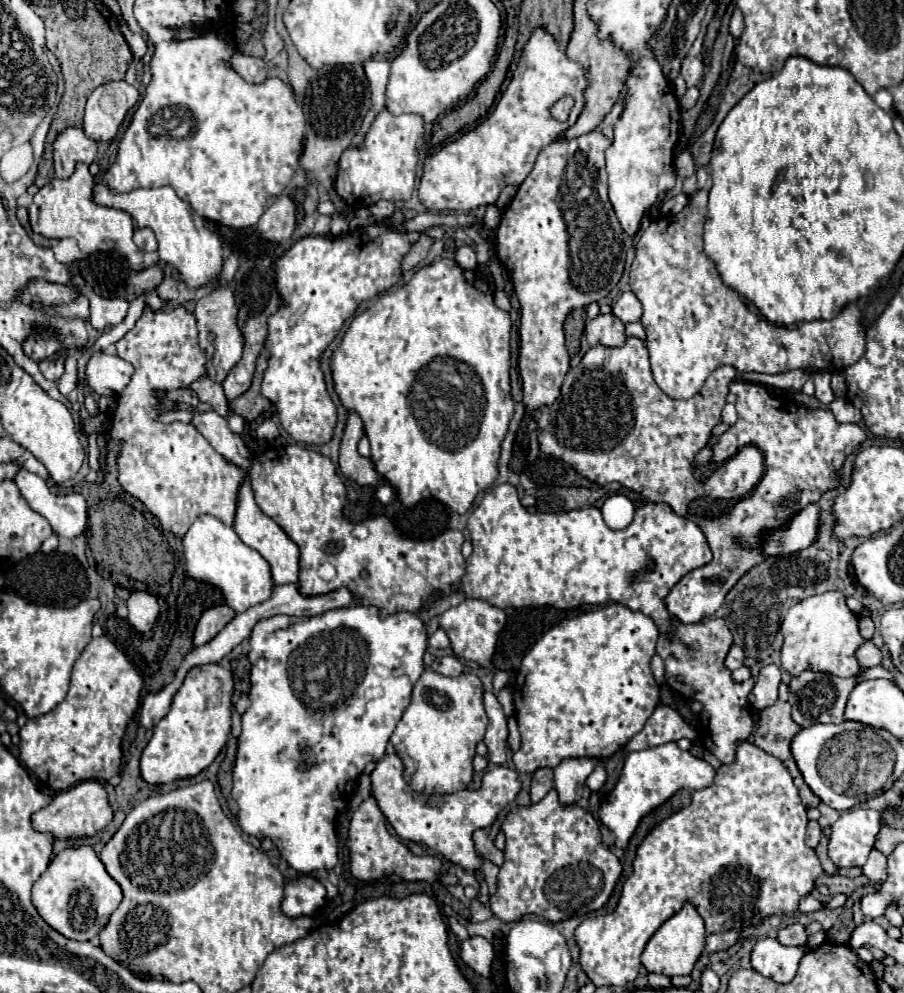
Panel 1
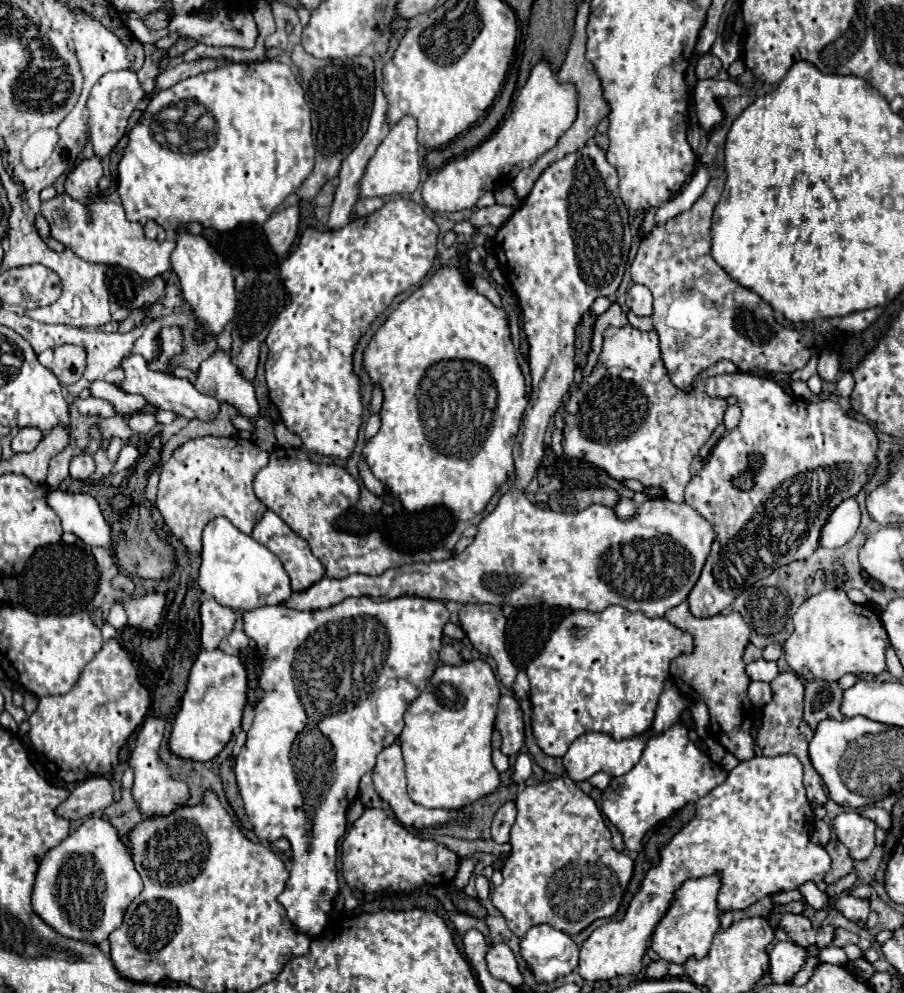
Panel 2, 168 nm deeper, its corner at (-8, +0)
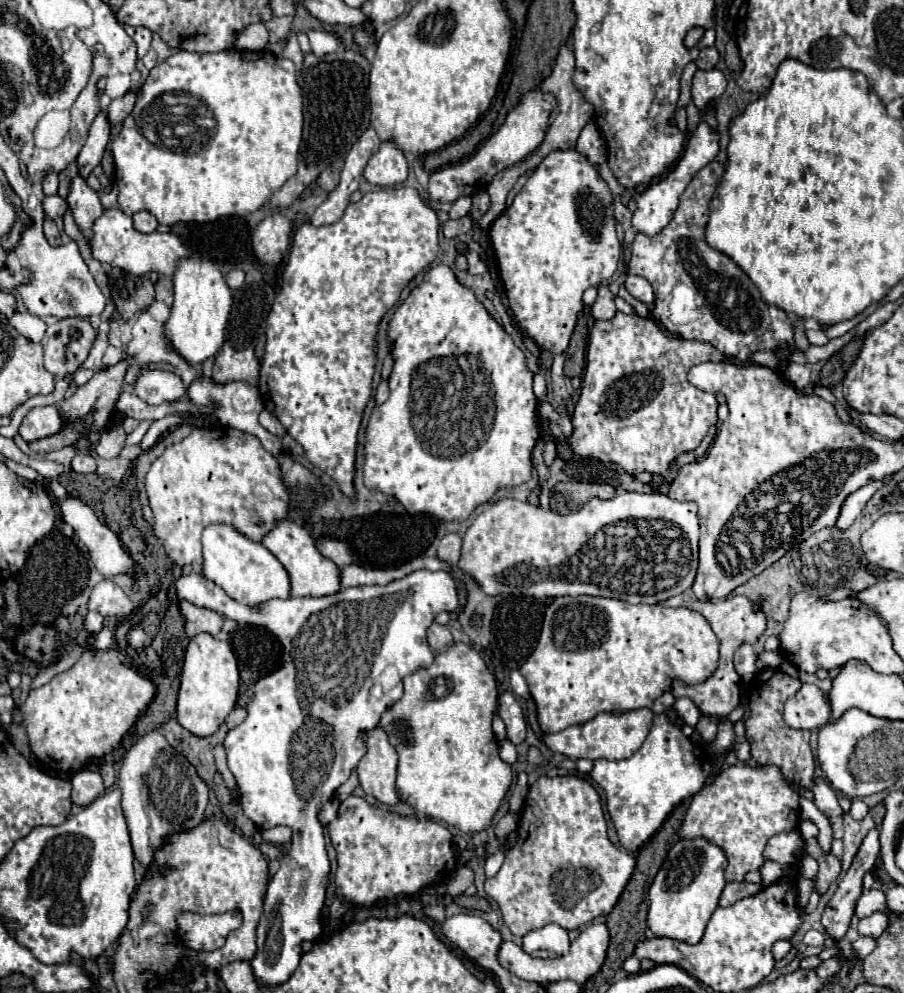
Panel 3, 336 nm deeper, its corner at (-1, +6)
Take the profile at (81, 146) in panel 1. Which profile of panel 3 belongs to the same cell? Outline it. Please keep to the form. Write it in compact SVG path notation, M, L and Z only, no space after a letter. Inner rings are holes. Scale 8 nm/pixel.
M75 177L71 183L71 191L67 197L67 203L73 211L75 223L81 229L87 245L93 239L93 223L103 215L103 205L99 201L97 191L93 191L83 177Z

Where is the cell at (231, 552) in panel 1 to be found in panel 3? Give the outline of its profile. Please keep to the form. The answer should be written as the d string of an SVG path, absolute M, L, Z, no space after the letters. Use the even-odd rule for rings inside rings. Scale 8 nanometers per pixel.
M209 525L203 531L203 575L213 579L217 585L221 585L229 597L249 607L263 605L269 599L287 599L291 593L289 575L285 567L277 561L277 557L269 549L265 549L261 543L249 541L245 535L237 533L231 525Z

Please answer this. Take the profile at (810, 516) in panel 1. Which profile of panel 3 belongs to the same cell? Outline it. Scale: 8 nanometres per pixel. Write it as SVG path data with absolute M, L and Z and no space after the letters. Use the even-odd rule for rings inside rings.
M879 479L879 481L871 481L869 485L861 487L859 491L855 491L853 495L847 497L843 509L841 509L841 517L837 519L837 527L839 529L847 529L851 527L851 523L857 519L857 515L863 511L863 507L867 505L867 501L875 495L877 489L881 489L887 481L885 479Z

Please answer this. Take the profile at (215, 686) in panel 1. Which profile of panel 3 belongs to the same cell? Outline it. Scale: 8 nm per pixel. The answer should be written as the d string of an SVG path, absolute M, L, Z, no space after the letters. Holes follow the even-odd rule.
M209 633L195 635L185 651L183 671L181 671L181 689L177 701L177 721L185 725L197 737L207 737L215 733L225 717L233 711L239 689L239 667L231 647L225 641L217 641Z

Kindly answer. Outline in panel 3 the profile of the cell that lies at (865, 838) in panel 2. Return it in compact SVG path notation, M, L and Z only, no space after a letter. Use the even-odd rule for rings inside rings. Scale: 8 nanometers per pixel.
M815 777L811 785L811 793L813 793L813 803L821 813L825 813L827 817L843 815L843 809L837 803L837 793L831 789L831 785L825 779Z

